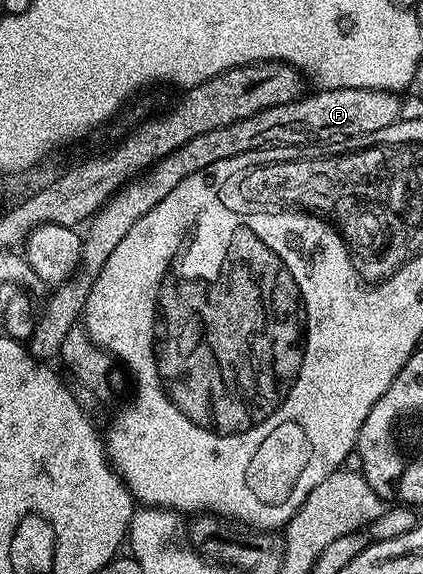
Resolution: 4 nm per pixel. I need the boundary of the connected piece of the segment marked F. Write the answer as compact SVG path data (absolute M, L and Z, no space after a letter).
M325 88L314 91L316 92L310 92L294 102L270 106L258 114L250 114L250 118L242 118L242 122L232 122L230 126L220 126L218 130L198 134L179 150L153 164L139 178L125 184L83 229L79 269L71 280L51 289L44 314L39 315L33 334L26 341L28 351L41 362L59 357L67 332L81 319L92 283L98 278L106 258L114 254L114 246L118 246L118 242L122 242L122 238L130 234L130 226L134 226L138 218L150 214L150 210L154 210L154 206L158 206L158 202L162 202L162 198L166 198L166 194L170 194L170 190L174 190L174 186L178 186L182 178L201 172L206 166L214 166L214 162L222 162L226 158L257 152L263 148L332 146L341 140L386 130L386 126L396 123L402 116L401 97L394 92L373 88Z

